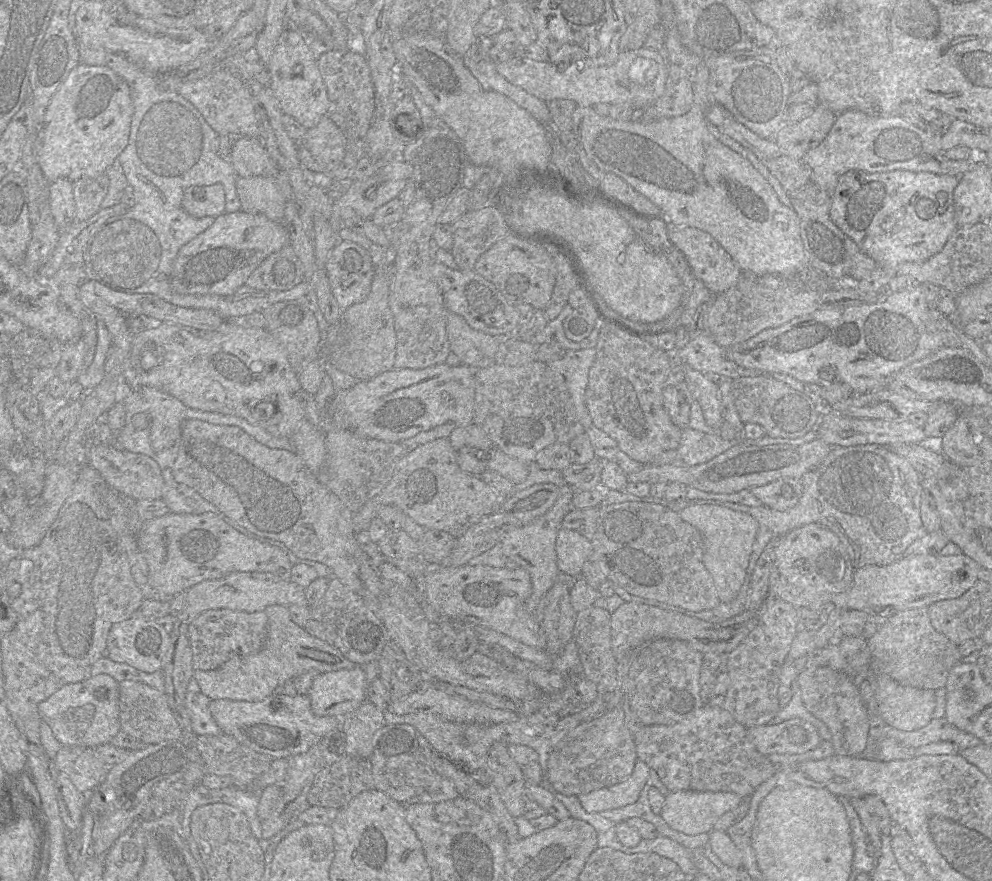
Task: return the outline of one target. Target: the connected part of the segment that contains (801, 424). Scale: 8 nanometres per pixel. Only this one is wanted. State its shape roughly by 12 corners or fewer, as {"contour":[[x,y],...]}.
{"contour":[[769,375],[733,379],[741,421],[802,437],[820,419],[809,397]]}

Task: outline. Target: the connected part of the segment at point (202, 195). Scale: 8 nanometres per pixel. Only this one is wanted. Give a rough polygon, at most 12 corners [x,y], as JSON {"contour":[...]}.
{"contour":[[221,184],[189,187],[182,207],[194,218],[225,213]]}

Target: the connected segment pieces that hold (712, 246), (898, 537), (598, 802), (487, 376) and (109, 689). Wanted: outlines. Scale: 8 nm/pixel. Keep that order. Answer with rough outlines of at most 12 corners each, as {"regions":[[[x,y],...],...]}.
{"regions":[[[667,223],[670,241],[712,294],[744,272],[709,233]],[[877,444],[832,447],[783,512],[752,516],[747,576],[773,539],[811,523],[855,570],[927,533],[921,476]],[[638,760],[625,781],[580,795],[587,812],[637,801],[649,776]],[[547,363],[474,370],[473,423],[529,464],[584,433]],[[119,683],[63,686],[38,706],[62,746],[120,731]]]}

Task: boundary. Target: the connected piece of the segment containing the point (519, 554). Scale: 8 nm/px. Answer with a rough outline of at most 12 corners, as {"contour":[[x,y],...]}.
{"contour":[[559,487],[553,507],[507,533],[504,556],[528,572],[533,613],[560,574],[556,538],[576,491]]}

